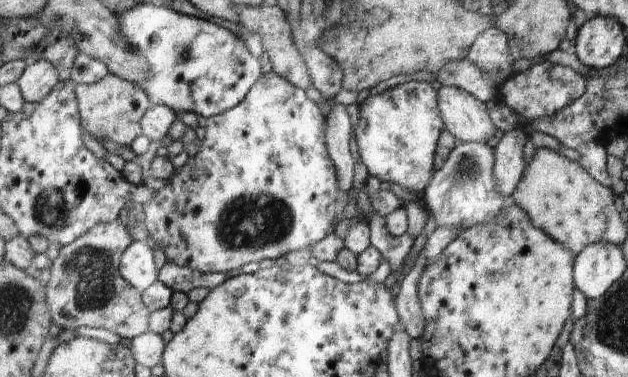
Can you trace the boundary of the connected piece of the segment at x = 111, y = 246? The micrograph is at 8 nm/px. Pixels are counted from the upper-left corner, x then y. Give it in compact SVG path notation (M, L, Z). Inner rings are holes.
M118 220L111 223L96 224L87 234L73 240L72 243L61 247L57 258L50 267L51 278L45 287L46 304L49 312L53 315L53 322L57 331L68 328L79 328L79 326L101 327L119 334L122 338L133 340L150 330L147 326L149 308L141 300L133 288L127 288L125 279L120 272L121 258L128 246L135 242L129 229Z

